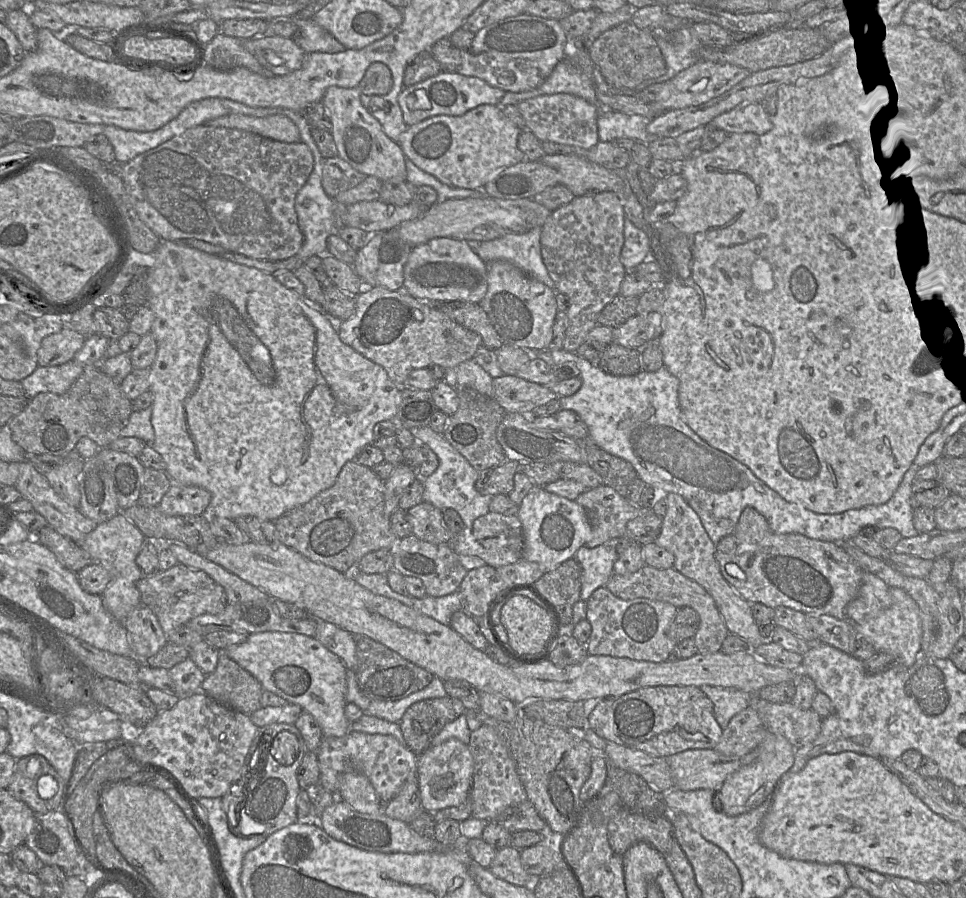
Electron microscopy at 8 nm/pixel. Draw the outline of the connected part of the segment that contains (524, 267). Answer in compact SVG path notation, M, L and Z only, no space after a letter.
M537 226L521 234L508 234L490 241L467 242L485 263L507 261L527 276L556 290L542 259L541 232L542 227Z

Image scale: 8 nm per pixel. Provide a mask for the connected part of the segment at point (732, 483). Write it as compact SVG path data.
M563 349L551 350L551 356L554 365L574 362L579 368L579 376L582 379L582 385L575 394L558 397L561 409L576 412L588 428L588 439L604 451L631 463L639 478L647 486L655 488L660 494L681 495L698 514L715 545L723 537L734 532L740 515L746 507L752 507L759 512L767 520L769 528L774 533L796 533L827 542L850 541L865 527L895 528L903 538L913 537L919 533L913 524L913 510L920 505L916 504L912 496L912 483L920 467L914 463L905 472L897 490L886 503L868 505L839 514L818 514L800 504L786 501L757 478L746 465L702 440L684 421L678 401L679 380L665 366L654 372L643 370L633 376L612 376L580 357L577 352L567 352Z

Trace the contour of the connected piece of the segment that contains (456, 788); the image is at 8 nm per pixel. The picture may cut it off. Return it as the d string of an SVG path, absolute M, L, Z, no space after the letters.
M450 738L442 744L429 747L417 756L416 775L423 810L436 812L456 807L469 797L473 777L473 757L467 744L456 738Z

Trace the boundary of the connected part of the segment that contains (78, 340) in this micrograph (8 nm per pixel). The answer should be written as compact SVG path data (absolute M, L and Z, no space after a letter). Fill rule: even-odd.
M64 326L60 332L46 336L38 349L39 366L57 366L74 359L82 348L86 337Z

